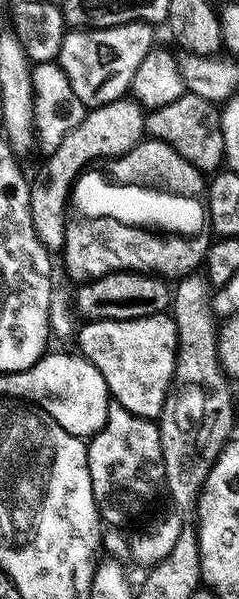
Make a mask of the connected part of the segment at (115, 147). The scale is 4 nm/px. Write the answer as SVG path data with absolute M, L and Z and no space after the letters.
M126 96L111 104L92 107L86 113L79 128L71 128L67 136L63 136L63 144L55 148L55 152L44 159L41 171L32 175L29 187L31 200L31 224L35 224L35 232L41 243L51 252L65 249L65 223L67 207L71 202L73 186L86 169L94 165L96 158L112 160L121 158L131 148L135 148L146 137L146 111L132 97Z

